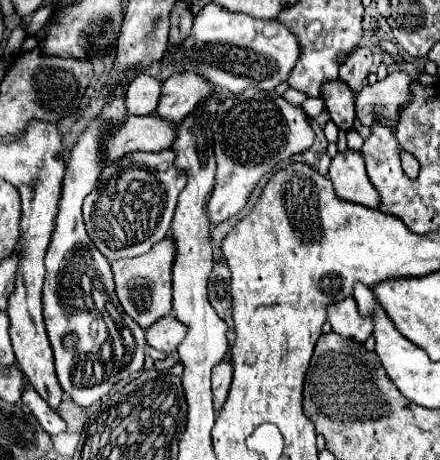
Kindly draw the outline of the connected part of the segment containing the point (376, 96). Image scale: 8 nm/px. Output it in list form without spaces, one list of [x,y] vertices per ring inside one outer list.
[[[390,72],[382,82],[366,84],[356,92],[356,118],[364,126],[372,126],[374,120],[396,122],[396,110],[408,102],[412,78],[402,72]]]

